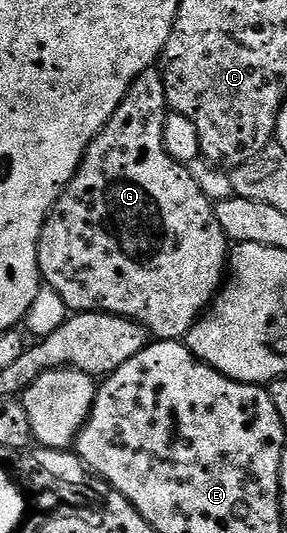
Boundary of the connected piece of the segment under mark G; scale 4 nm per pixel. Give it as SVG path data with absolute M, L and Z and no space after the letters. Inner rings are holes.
M150 69L139 73L139 77L131 85L127 97L119 105L119 109L115 109L111 121L107 121L105 128L91 141L75 177L62 190L60 197L57 198L57 204L46 217L37 246L37 264L41 270L42 280L59 293L59 297L63 299L70 312L102 311L108 315L121 315L124 319L135 320L138 325L149 332L154 340L176 339L181 341L196 325L197 320L213 302L217 292L221 290L223 276L227 271L231 244L226 239L223 229L219 229L213 200L208 199L201 192L199 185L188 172L186 164L170 157L163 145L163 125L168 111L169 102L160 70Z

